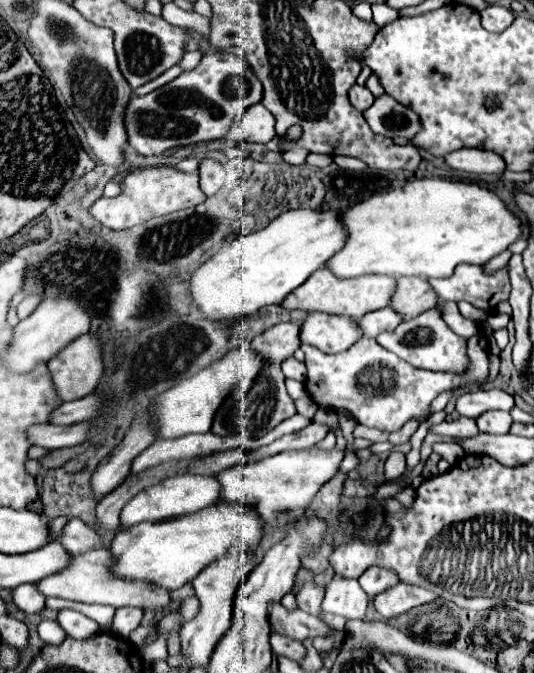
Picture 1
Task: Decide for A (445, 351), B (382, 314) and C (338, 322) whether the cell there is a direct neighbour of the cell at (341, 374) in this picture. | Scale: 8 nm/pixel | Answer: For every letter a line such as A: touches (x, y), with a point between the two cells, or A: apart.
A: touches (422, 368)
B: touches (367, 336)
C: touches (330, 353)

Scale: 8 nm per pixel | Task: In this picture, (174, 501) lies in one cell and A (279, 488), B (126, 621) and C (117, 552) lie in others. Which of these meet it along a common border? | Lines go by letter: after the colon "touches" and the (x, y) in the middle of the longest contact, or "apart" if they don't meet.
A: touches (219, 488)
B: apart
C: touches (192, 512)

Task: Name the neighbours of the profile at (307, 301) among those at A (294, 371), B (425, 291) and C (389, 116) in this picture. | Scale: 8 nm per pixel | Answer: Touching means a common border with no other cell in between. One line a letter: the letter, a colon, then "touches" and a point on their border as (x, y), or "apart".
A: apart
B: touches (392, 291)
C: apart

